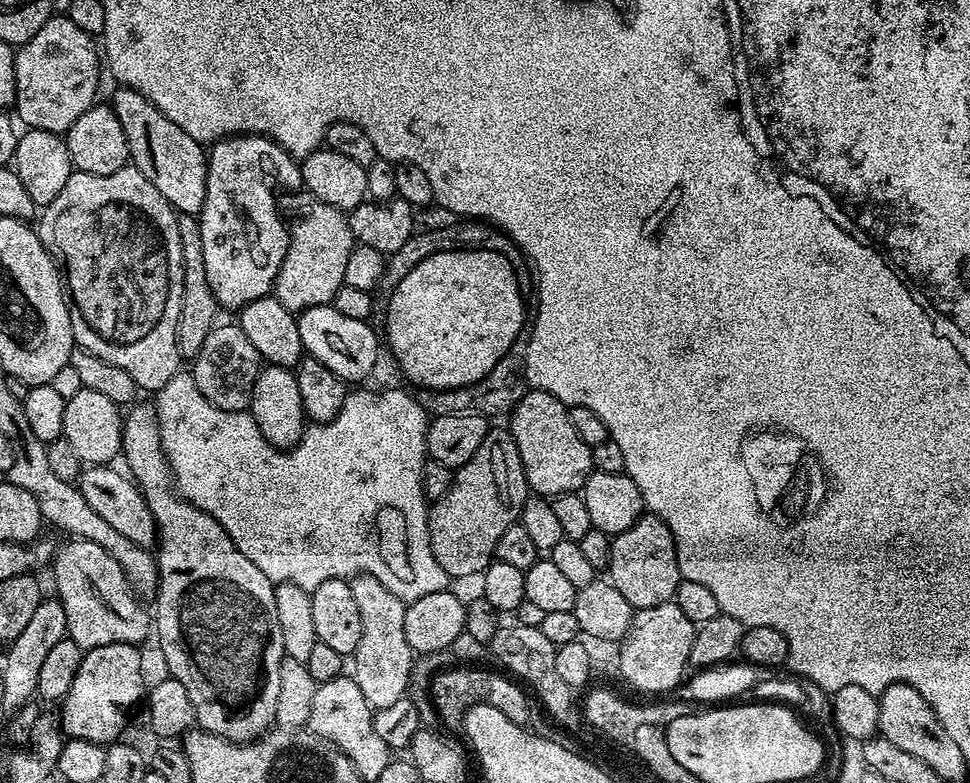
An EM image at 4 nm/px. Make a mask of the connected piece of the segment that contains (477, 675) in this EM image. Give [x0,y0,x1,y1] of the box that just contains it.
[432,666,533,729]

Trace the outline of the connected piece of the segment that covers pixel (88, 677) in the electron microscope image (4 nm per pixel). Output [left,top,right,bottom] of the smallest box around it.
[58,644,146,746]

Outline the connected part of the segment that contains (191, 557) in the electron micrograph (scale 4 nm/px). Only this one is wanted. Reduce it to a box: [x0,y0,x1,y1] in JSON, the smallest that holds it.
[122,402,285,744]

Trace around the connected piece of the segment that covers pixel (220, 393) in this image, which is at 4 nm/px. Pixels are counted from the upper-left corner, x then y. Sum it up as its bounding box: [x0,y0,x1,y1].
[190,323,262,412]

